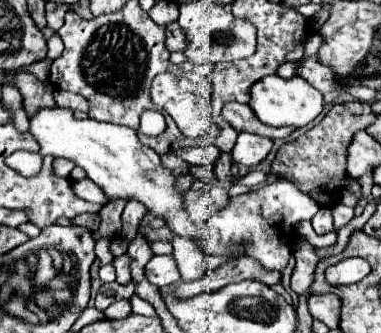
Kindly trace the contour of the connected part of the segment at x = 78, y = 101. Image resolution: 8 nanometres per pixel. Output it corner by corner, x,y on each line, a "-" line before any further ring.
55,90
53,92
53,96
55,96
55,102
59,104
59,106
63,106
63,108
69,108
69,110
81,110
81,112
89,112
89,104
85,102
85,98
81,98
81,96
77,96
77,94
73,94
73,92
61,92
61,90

